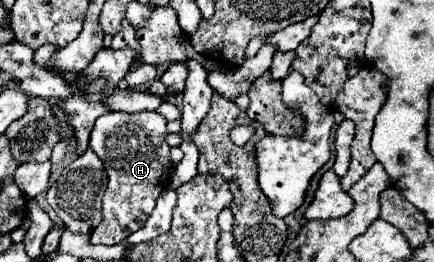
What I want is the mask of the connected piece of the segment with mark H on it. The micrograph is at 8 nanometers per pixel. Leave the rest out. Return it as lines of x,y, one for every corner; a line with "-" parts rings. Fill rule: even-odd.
111,111
97,119
89,149
103,161
109,183
103,195
103,221
91,233
91,243
115,245
141,229
155,209
157,197
167,189
171,175
169,145
165,143
167,119
157,111
117,113

